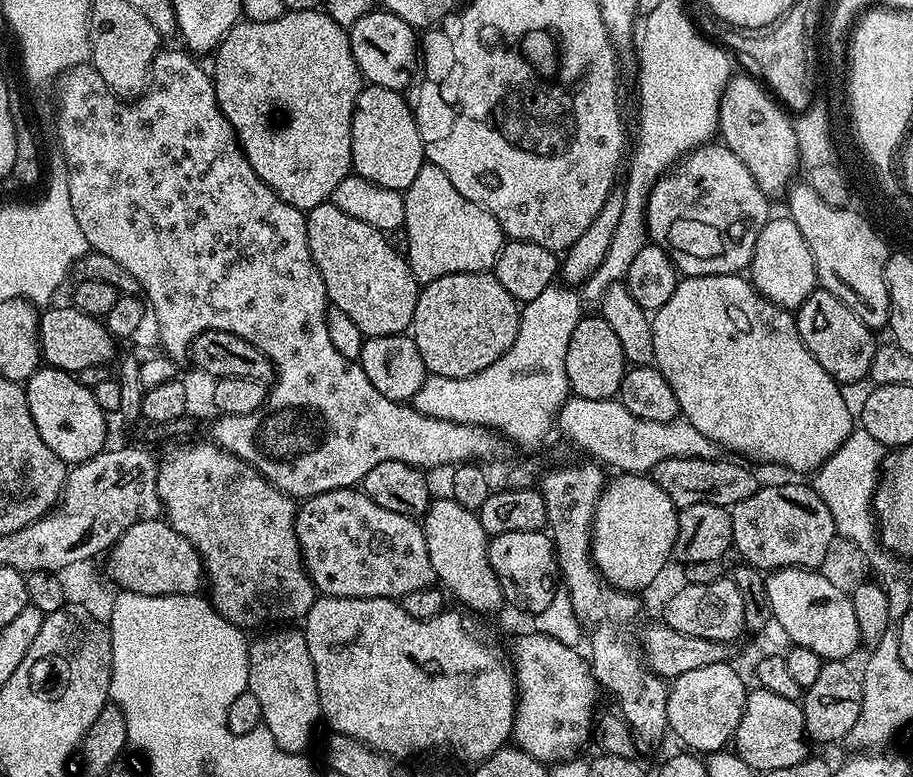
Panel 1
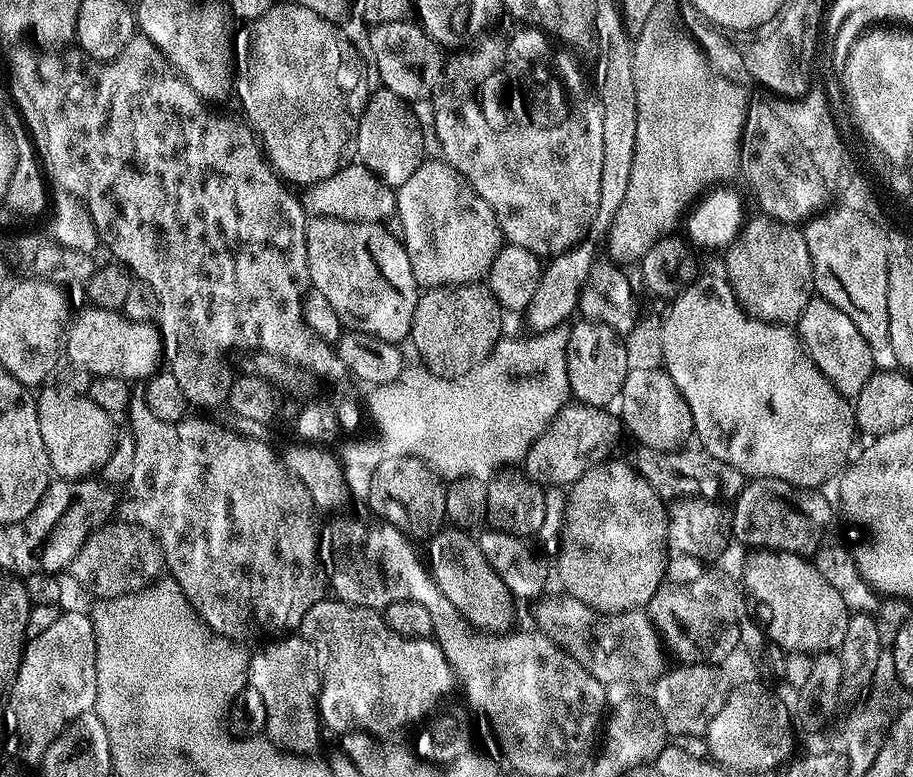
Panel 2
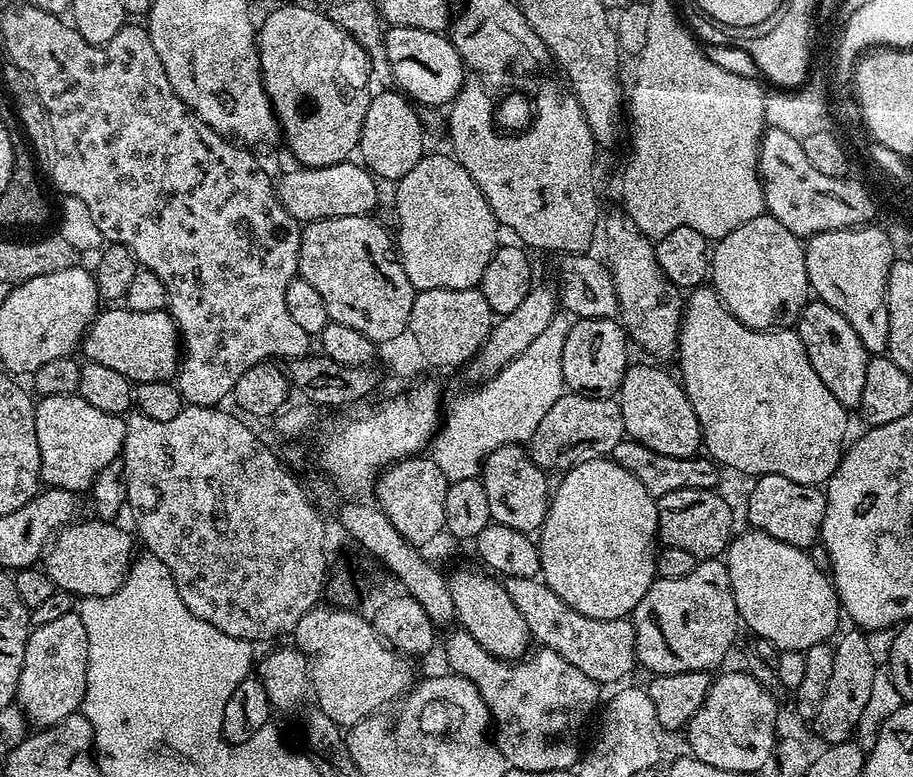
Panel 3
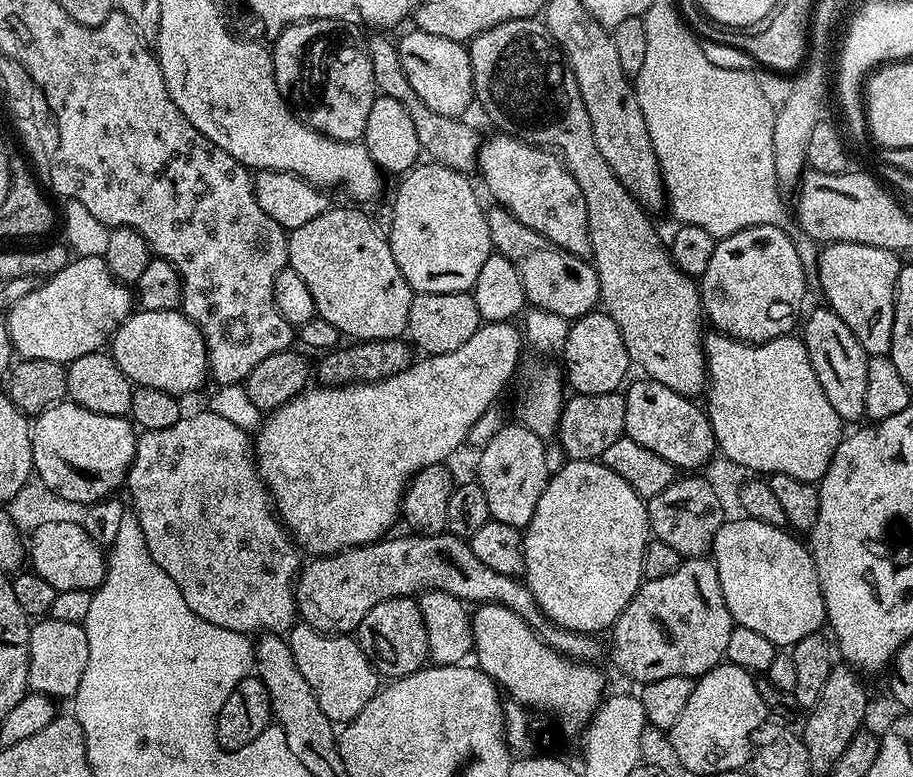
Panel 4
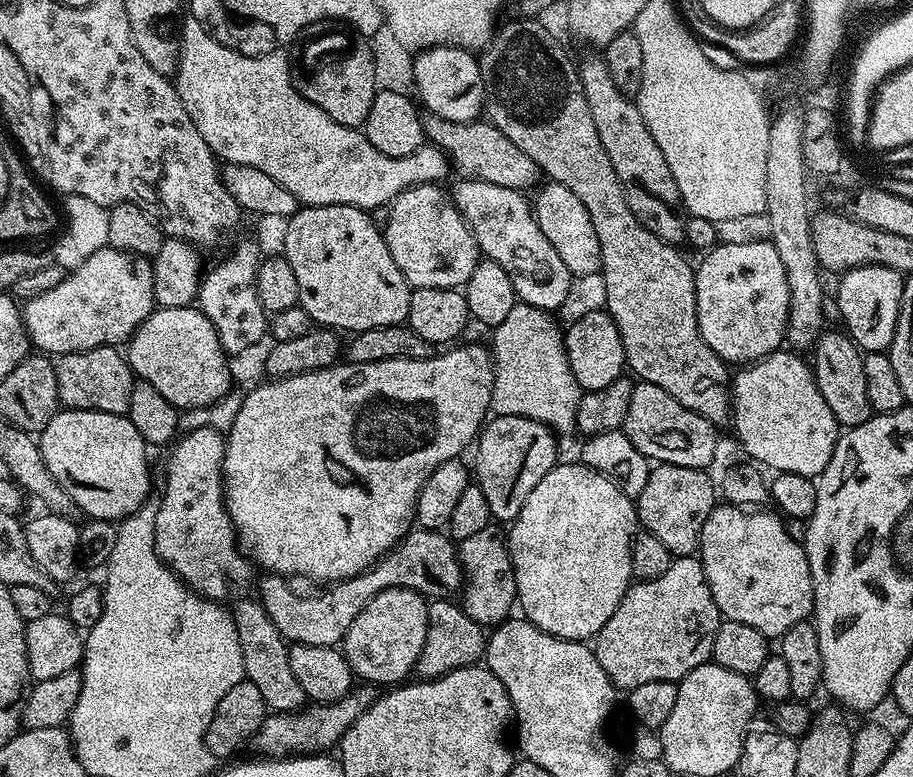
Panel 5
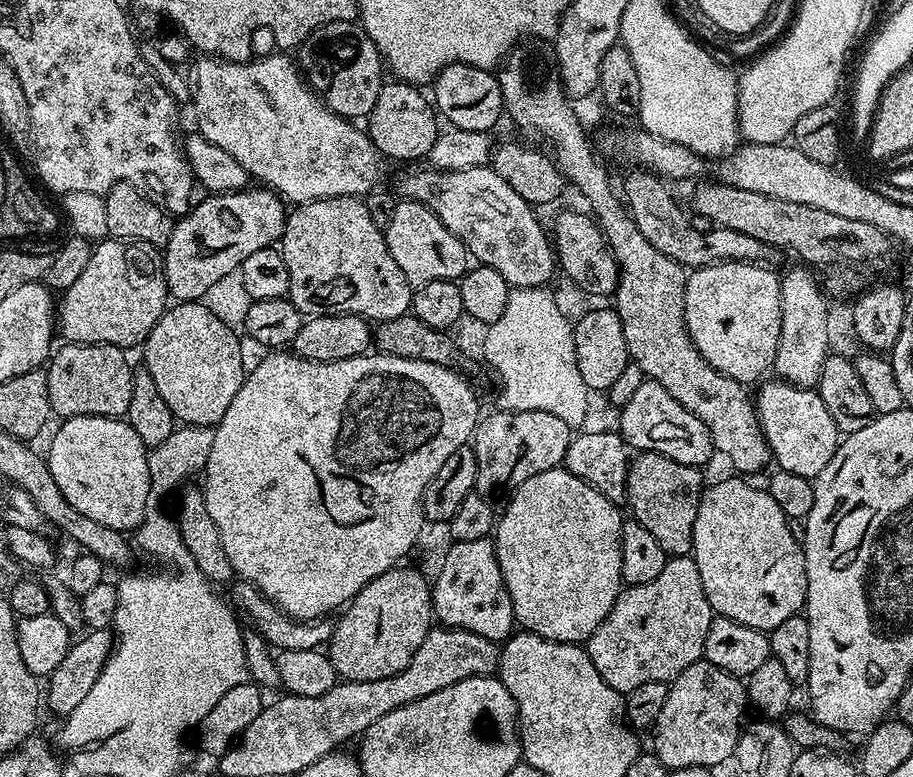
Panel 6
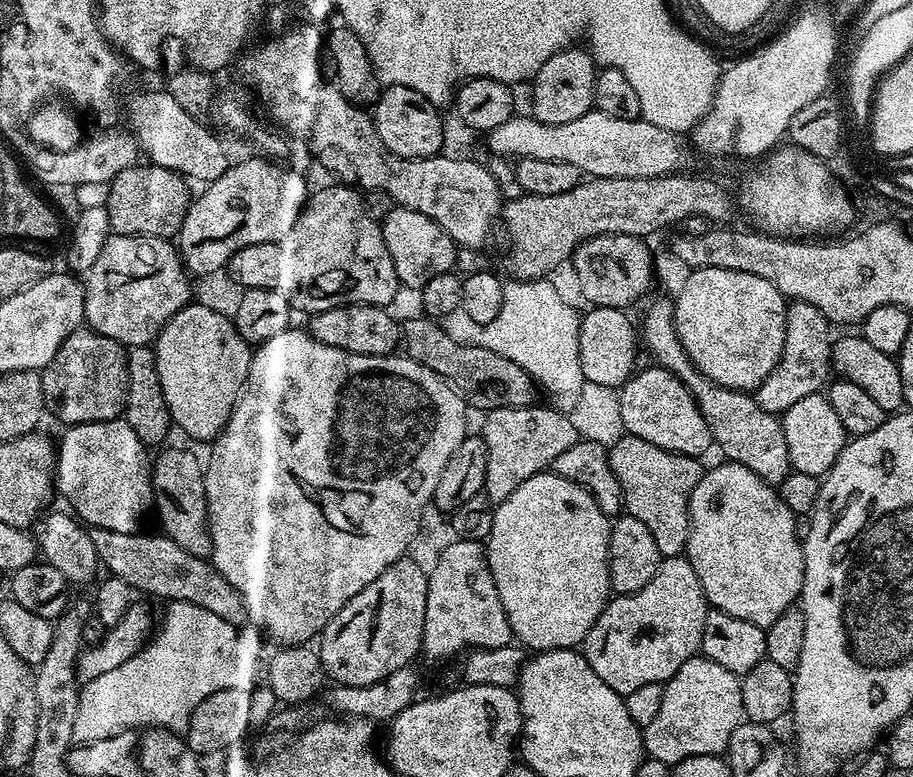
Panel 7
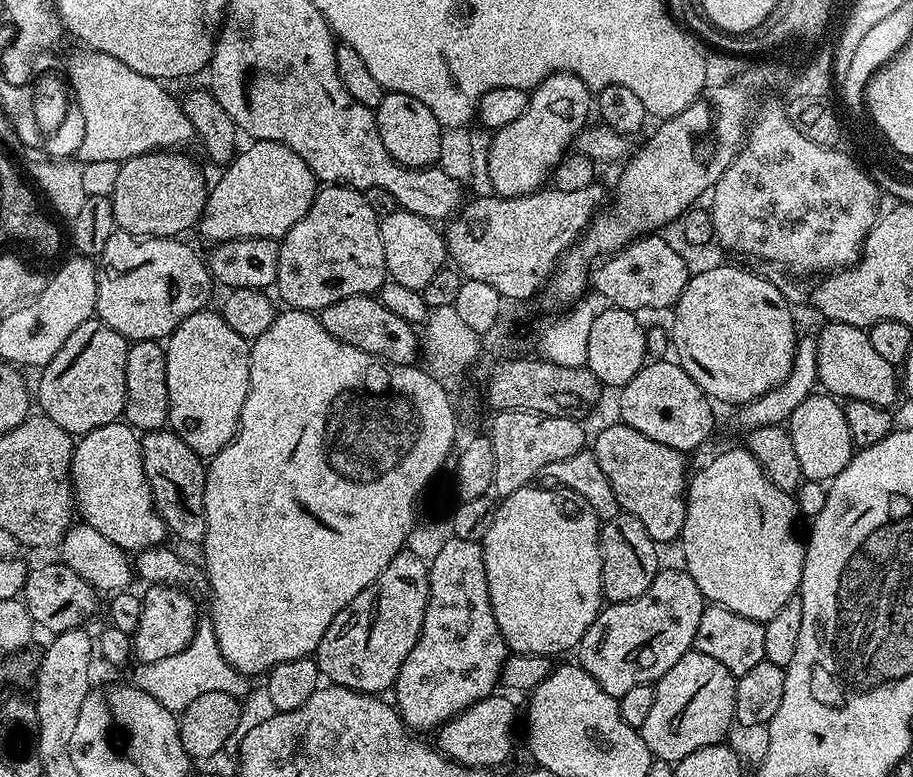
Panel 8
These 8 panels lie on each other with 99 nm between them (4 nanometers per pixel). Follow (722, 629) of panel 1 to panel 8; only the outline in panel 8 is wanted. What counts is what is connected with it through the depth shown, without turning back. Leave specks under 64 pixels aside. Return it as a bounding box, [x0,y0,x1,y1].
[578,567,706,697]

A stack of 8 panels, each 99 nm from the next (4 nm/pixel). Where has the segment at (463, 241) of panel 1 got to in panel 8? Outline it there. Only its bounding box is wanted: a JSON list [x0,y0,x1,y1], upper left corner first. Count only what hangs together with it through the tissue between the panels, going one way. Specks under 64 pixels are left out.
[380,210,448,293]

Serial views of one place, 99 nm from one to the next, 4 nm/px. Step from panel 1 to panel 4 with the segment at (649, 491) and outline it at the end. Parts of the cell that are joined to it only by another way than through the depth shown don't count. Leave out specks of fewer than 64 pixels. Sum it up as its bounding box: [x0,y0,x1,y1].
[522,459,650,634]

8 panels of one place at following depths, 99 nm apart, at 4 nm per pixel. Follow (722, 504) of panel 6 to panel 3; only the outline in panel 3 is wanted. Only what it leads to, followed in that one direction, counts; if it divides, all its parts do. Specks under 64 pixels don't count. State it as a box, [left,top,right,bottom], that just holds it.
[726,531,842,653]

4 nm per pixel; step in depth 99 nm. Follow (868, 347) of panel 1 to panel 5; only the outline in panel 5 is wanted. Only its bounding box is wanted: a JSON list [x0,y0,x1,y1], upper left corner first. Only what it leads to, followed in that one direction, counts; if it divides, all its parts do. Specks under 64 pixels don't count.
[810,331,874,429]

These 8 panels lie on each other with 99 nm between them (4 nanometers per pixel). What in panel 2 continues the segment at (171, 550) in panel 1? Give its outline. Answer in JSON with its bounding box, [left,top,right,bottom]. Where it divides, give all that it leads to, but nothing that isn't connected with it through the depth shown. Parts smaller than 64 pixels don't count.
[70,522,166,598]

